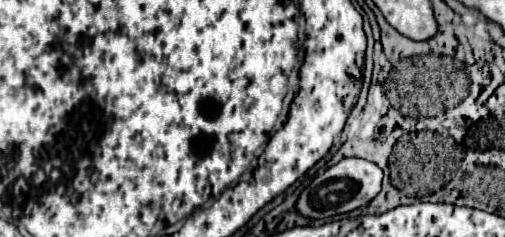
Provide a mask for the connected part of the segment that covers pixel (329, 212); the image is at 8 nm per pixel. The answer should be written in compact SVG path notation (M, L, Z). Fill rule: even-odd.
M343 159L337 165L329 167L325 173L317 175L309 187L305 187L295 203L295 211L307 219L327 219L333 215L349 213L353 209L365 207L381 191L383 173L377 165L365 159Z

